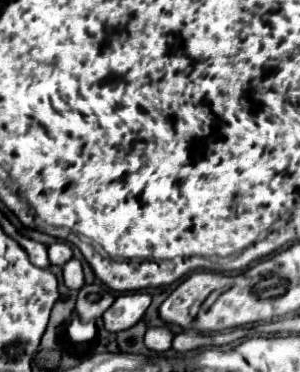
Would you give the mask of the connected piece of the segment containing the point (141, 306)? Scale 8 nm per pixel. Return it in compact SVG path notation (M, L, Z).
M123 294L103 314L104 328L108 332L120 332L134 326L150 306L148 294Z

